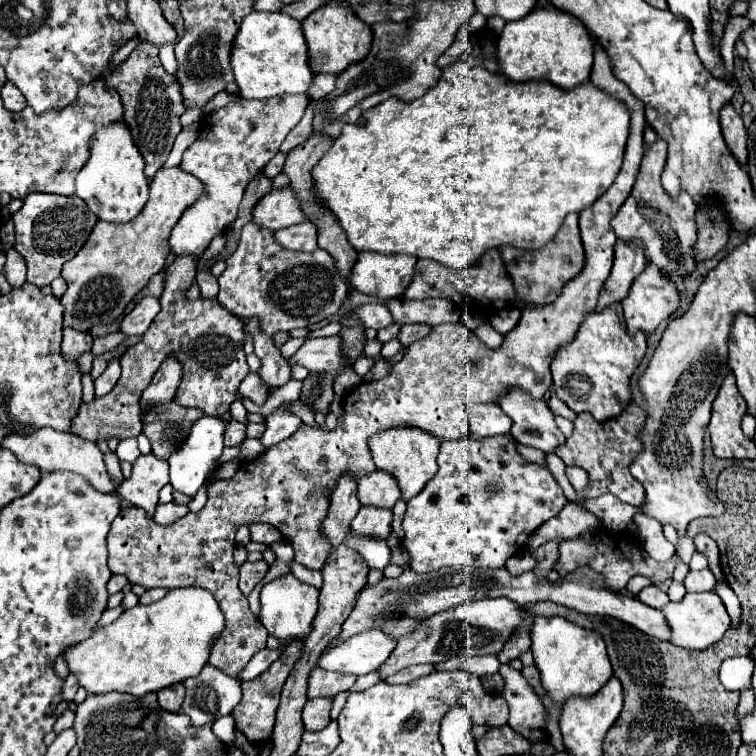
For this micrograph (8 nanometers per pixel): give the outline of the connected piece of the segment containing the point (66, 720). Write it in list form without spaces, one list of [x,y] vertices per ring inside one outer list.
[[[65,709],[65,711],[63,711],[63,715],[57,719],[57,723],[55,723],[53,731],[55,731],[55,733],[61,733],[61,731],[69,729],[69,727],[73,725],[73,717],[75,717],[73,709]]]

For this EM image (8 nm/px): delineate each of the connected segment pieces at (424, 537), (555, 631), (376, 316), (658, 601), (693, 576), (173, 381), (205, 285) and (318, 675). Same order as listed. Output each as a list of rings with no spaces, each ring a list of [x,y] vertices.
[[[509,433],[485,439],[465,437],[459,441],[443,441],[437,463],[437,475],[407,503],[403,519],[403,547],[411,557],[411,569],[417,573],[429,573],[441,567],[501,569],[511,555],[525,549],[525,539],[547,519],[555,517],[567,503],[565,493],[561,493],[549,469],[525,461],[517,453],[517,441],[513,441]]]
[[[535,617],[531,639],[535,665],[541,671],[543,687],[555,705],[563,705],[573,695],[595,695],[613,675],[605,641],[597,631],[581,629],[563,617]]]
[[[369,303],[369,305],[361,305],[357,309],[357,317],[363,321],[365,327],[371,327],[375,331],[379,329],[385,329],[389,327],[393,321],[391,317],[391,311],[387,305],[381,305],[381,303]]]
[[[649,585],[649,587],[641,589],[641,593],[637,595],[637,599],[643,601],[645,605],[649,605],[649,607],[655,607],[655,609],[661,609],[661,607],[665,607],[669,603],[667,593],[661,591],[657,585]]]
[[[701,569],[701,571],[689,571],[685,577],[685,589],[687,591],[713,591],[715,577],[709,569]]]
[[[169,357],[161,369],[157,371],[153,383],[143,391],[141,397],[141,409],[149,409],[159,403],[169,403],[175,399],[175,391],[181,383],[181,365],[173,357]]]
[[[201,271],[197,273],[197,281],[199,281],[199,289],[201,289],[201,297],[217,297],[217,289],[219,283],[217,279],[211,275],[211,271]]]
[[[315,667],[309,675],[309,699],[315,697],[335,697],[341,691],[349,691],[357,677],[325,671],[321,667]]]

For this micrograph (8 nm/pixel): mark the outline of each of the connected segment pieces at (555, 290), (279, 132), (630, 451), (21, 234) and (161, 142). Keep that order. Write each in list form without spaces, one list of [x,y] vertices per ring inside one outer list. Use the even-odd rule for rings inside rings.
[[[569,213],[561,225],[561,229],[557,231],[557,235],[553,237],[553,241],[549,241],[549,245],[545,245],[541,251],[519,251],[513,249],[509,245],[501,245],[501,257],[505,263],[505,269],[509,273],[509,277],[513,279],[515,285],[515,293],[517,293],[517,307],[525,309],[529,305],[549,305],[553,303],[563,285],[571,279],[575,279],[583,267],[585,267],[585,249],[581,243],[581,235],[579,235],[579,215],[577,213]]]
[[[307,95],[273,97],[269,101],[239,99],[205,117],[199,137],[187,147],[179,165],[185,173],[191,173],[203,183],[203,195],[185,209],[171,233],[169,249],[173,255],[201,255],[209,241],[237,219],[237,209],[247,183],[277,155],[287,133],[301,121],[307,105]]]
[[[631,403],[621,417],[609,419],[605,423],[597,423],[589,413],[579,413],[573,421],[573,433],[563,447],[557,449],[557,455],[565,461],[565,465],[579,465],[589,473],[589,489],[585,493],[577,493],[577,503],[583,505],[591,497],[599,497],[605,493],[617,495],[621,501],[631,505],[641,505],[645,501],[645,489],[635,477],[629,473],[629,465],[633,457],[641,453],[641,425],[645,425],[647,413]]]
[[[29,193],[29,197],[23,199],[23,207],[13,213],[11,219],[15,223],[15,251],[27,263],[27,281],[37,287],[51,285],[51,281],[61,275],[63,263],[77,255],[77,251],[85,245],[93,225],[97,223],[97,217],[87,211],[87,205],[81,199],[47,193]],[[87,217],[89,227],[85,227]]]
[[[141,41],[135,51],[123,61],[111,75],[105,77],[107,89],[115,89],[121,95],[125,107],[125,125],[145,159],[145,175],[153,177],[167,161],[173,141],[181,131],[179,117],[185,113],[181,85],[175,75],[169,75],[159,61],[157,47]]]

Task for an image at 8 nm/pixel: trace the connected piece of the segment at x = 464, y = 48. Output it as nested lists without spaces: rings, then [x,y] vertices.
[[[461,27],[459,31],[457,31],[457,35],[455,35],[455,41],[451,43],[451,47],[437,59],[437,67],[447,67],[447,65],[451,65],[457,57],[461,57],[463,53],[467,53],[471,49],[471,45],[469,45],[469,35],[467,35],[467,27]]]

